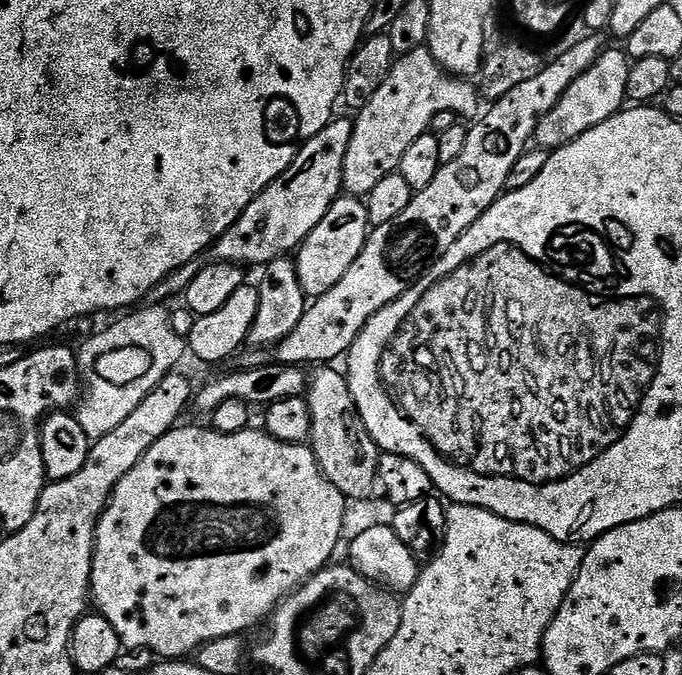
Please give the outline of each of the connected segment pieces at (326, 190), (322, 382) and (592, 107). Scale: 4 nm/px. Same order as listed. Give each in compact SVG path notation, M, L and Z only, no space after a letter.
M333 118L326 127L318 130L318 134L314 134L314 138L310 138L296 149L294 162L290 162L290 166L286 166L286 170L282 170L282 174L274 178L274 182L270 182L270 186L266 186L266 190L262 190L262 194L254 198L254 202L250 202L250 206L246 206L238 222L230 226L226 234L216 239L214 253L216 252L215 259L219 263L267 266L271 260L276 260L279 256L288 256L299 249L300 243L310 234L310 230L314 230L314 226L318 226L318 222L326 218L326 210L330 210L330 206L341 195L344 187L342 174L346 162L346 149L350 146L352 125L351 119Z
M320 366L311 373L306 388L306 399L310 408L310 447L322 474L349 501L364 500L378 488L380 471L380 448L366 430L358 414L358 406L350 394L348 377L336 366Z
M605 47L594 66L590 66L590 70L582 74L582 78L574 78L574 82L570 82L566 94L558 98L550 114L537 120L535 143L545 150L555 150L574 142L582 134L586 134L586 130L606 122L606 118L625 107L628 100L626 78L630 78L630 57L627 51L623 47Z

